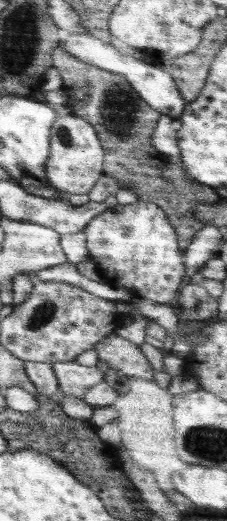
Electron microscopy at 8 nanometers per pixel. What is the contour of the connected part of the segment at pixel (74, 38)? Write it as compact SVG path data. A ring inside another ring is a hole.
M62 32L62 34L63 37L61 41L58 41L58 44L60 44L62 48L66 48L68 54L76 56L76 59L82 60L82 62L124 76L124 78L126 78L126 80L128 80L128 82L131 83L131 86L136 90L136 93L148 104L148 107L152 107L152 109L159 111L161 115L168 115L168 117L176 119L178 119L179 115L183 112L187 101L182 98L182 94L180 94L180 90L178 90L178 86L176 86L176 82L174 82L174 78L172 78L170 73L164 72L164 70L154 66L150 61L143 62L142 60L137 60L136 58L124 55L116 50L114 46L104 45L102 40L92 35L76 35L76 33L68 33L68 37L64 37L65 33Z

